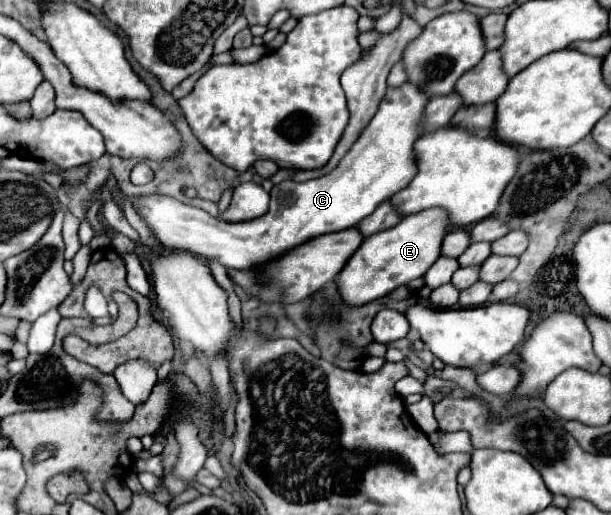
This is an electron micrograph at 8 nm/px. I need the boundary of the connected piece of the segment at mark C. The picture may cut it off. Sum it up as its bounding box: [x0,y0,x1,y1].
[133,82,429,270]

